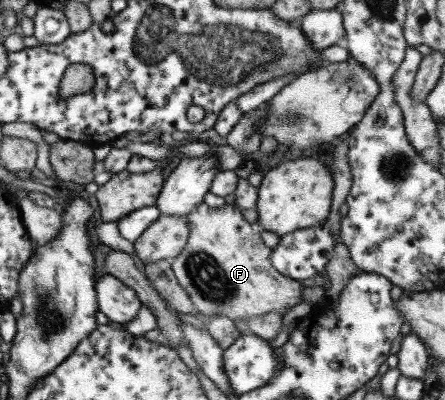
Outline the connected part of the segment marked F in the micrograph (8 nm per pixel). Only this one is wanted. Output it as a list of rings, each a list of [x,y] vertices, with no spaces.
[[[230,200],[218,209],[209,208],[202,202],[187,216],[187,221],[188,237],[182,251],[171,259],[171,269],[180,288],[190,296],[197,314],[207,317],[208,320],[222,315],[235,323],[270,312],[284,317],[288,310],[301,303],[302,284],[298,283],[297,279],[280,274],[272,267],[271,249],[264,246],[259,229],[242,220],[240,210]]]

